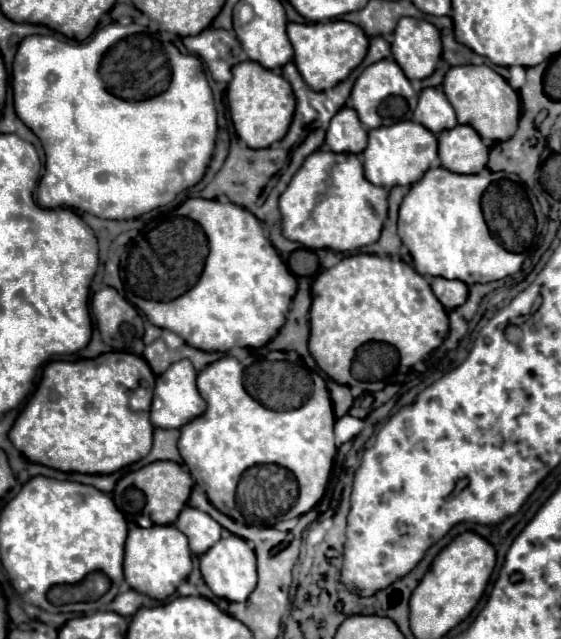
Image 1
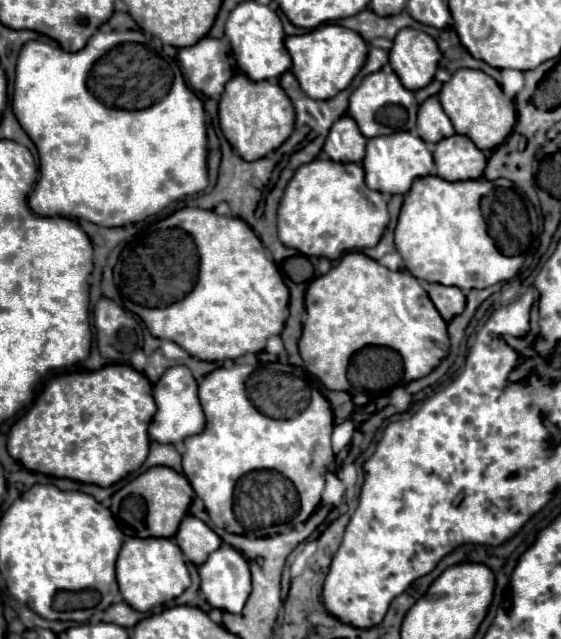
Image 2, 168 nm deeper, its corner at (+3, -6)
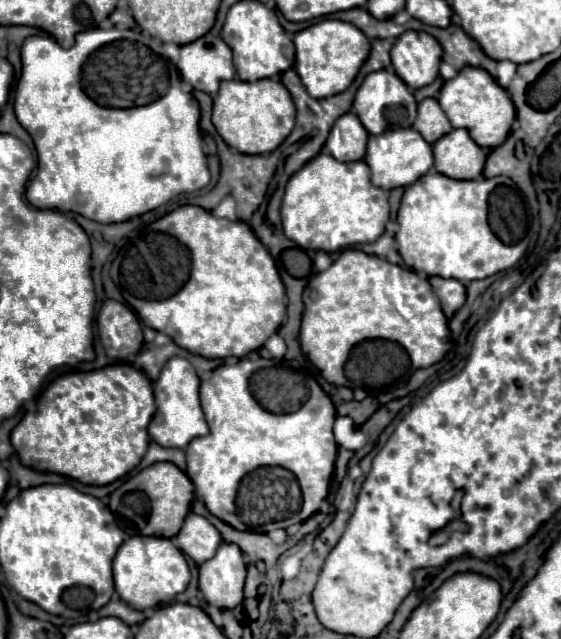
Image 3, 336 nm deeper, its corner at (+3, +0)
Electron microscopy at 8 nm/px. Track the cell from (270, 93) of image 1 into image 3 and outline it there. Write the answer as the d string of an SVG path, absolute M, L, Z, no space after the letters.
M263 78L257 82L223 82L213 104L213 126L219 136L241 154L273 152L295 126L295 104L289 90L279 80Z

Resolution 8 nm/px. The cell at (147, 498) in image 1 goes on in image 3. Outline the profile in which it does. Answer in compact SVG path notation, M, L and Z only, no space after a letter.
M157 462L155 466L149 466L149 468L141 470L139 474L135 474L133 478L129 478L127 482L123 482L111 494L109 508L113 510L113 508L119 508L119 504L129 504L129 490L141 490L151 500L151 516L149 516L147 526L141 530L141 534L145 534L145 536L173 538L181 530L183 520L185 520L185 516L189 514L189 508L191 508L193 482L175 464L171 464L171 462Z

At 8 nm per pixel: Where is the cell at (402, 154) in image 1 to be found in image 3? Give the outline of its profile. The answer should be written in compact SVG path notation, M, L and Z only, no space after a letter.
M415 128L389 130L387 134L369 136L365 162L371 168L371 184L391 190L399 186L409 186L417 178L427 174L427 170L433 166L433 152L431 152L431 144L427 144Z

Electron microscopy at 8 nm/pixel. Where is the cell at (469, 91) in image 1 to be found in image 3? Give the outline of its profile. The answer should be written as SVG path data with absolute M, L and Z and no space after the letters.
M463 68L459 74L451 80L447 80L439 92L439 104L443 112L447 114L449 122L453 128L465 128L471 138L481 146L481 148L495 148L505 142L509 136L511 124L515 120L515 104L491 76L489 72L481 68Z

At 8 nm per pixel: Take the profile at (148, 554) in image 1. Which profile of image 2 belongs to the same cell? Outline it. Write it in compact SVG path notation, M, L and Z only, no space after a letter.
M127 538L117 560L117 582L123 600L139 612L149 612L191 586L183 552L171 538Z

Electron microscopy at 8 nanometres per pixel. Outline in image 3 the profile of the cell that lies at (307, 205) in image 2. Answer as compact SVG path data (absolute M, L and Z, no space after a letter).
M321 152L313 160L309 160L299 172L295 172L287 186L281 204L281 222L283 232L303 250L323 250L323 252L339 252L341 248L351 248L355 244L375 242L385 232L385 222L389 220L389 192L377 186L371 186L369 166L363 160L357 162L337 162L331 154Z

